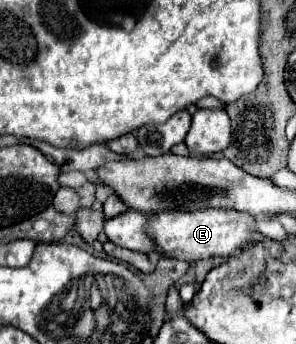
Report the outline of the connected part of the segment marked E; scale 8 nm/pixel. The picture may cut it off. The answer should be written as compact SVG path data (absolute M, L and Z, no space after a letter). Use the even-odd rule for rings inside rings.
M168 210L160 214L152 214L148 234L154 238L154 242L162 248L164 256L178 258L178 260L200 260L200 258L230 258L236 254L236 250L244 250L258 240L256 232L256 218L250 214L238 212L238 210Z

